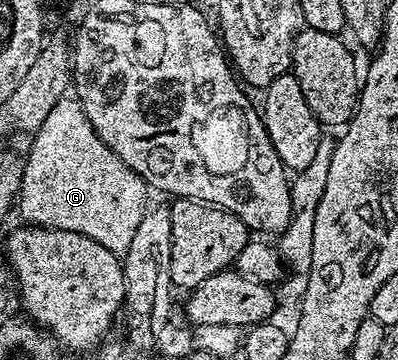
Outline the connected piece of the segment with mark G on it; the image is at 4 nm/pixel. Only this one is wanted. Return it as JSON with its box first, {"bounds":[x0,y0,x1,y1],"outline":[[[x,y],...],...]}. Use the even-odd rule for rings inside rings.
{"bounds":[27,96,147,256],"outline":[[[64,96],[59,99],[42,126],[32,135],[33,147],[27,157],[27,194],[29,190],[29,218],[34,227],[50,230],[66,230],[79,232],[110,250],[112,254],[123,256],[127,248],[131,248],[131,240],[135,237],[135,228],[139,228],[139,220],[145,214],[147,203],[145,181],[138,176],[91,128],[87,116],[83,112],[76,97]]]}

